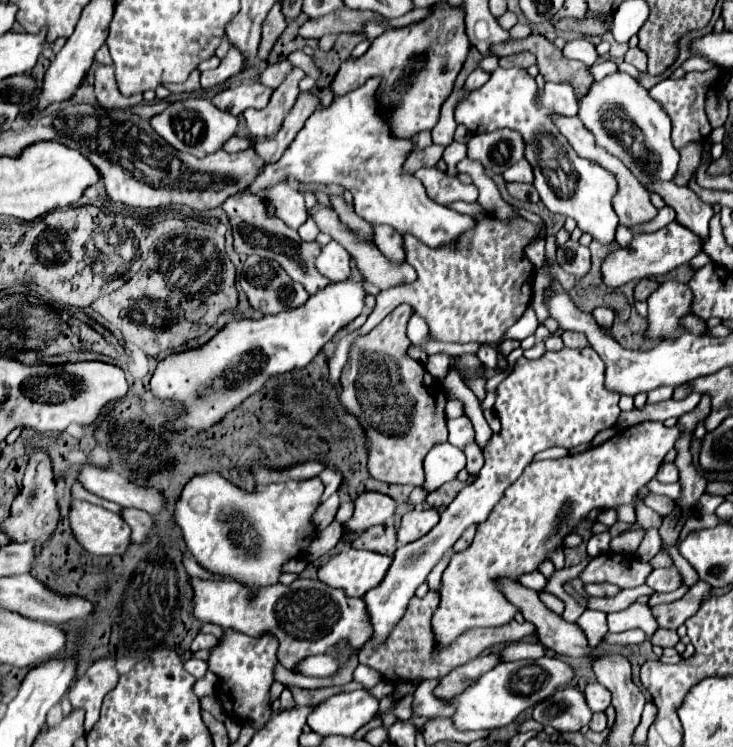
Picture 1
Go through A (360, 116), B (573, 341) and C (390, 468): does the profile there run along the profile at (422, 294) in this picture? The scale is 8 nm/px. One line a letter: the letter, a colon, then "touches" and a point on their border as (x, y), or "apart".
A: touches (439, 244)
B: apart
C: touches (407, 305)

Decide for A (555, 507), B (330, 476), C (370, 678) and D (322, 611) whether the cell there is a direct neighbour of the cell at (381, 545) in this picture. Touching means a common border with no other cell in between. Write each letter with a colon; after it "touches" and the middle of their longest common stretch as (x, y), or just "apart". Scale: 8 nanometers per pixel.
A: apart
B: apart
C: apart
D: apart

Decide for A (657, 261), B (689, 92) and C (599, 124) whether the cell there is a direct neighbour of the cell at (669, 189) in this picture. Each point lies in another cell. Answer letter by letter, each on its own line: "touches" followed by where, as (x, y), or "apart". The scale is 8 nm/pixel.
A: touches (689, 230)
B: apart
C: touches (659, 179)

